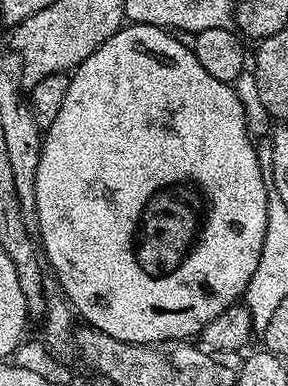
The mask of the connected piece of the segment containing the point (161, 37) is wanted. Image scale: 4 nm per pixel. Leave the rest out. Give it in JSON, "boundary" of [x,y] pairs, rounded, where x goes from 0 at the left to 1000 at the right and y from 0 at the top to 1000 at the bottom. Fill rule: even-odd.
{"boundary":[[[455,57],[448,65],[427,67],[424,78],[406,80],[375,106],[361,106],[361,117],[347,117],[347,127],[333,127],[333,137],[319,137],[274,174],[260,174],[243,194],[236,251],[222,251],[222,272],[208,272],[208,295],[194,301],[194,313],[181,313],[181,324],[156,332],[153,339],[139,427],[125,433],[125,500],[118,503],[111,557],[115,565],[132,565],[132,598],[125,588],[125,604],[139,617],[142,658],[167,684],[170,699],[177,692],[201,710],[205,736],[198,733],[198,741],[229,767],[247,798],[281,824],[288,816],[313,834],[302,839],[323,855],[358,858],[375,863],[375,873],[403,873],[417,883],[444,883],[448,889],[566,889],[573,878],[656,881],[663,873],[684,870],[688,860],[708,852],[708,842],[722,842],[722,832],[736,832],[736,821],[764,821],[764,811],[778,811],[778,801],[792,801],[809,785],[830,782],[851,767],[854,744],[875,725],[892,676],[903,671],[906,637],[917,635],[920,565],[931,554],[927,497],[931,464],[927,456],[910,453],[903,427],[892,422],[892,386],[875,368],[875,352],[854,342],[847,282],[833,272],[833,251],[819,251],[809,223],[778,210],[750,210],[750,199],[736,199],[736,189],[719,189],[708,168],[694,168],[694,158],[681,158],[670,132],[642,124],[615,104],[611,88],[556,70],[531,70],[524,62]]]}

